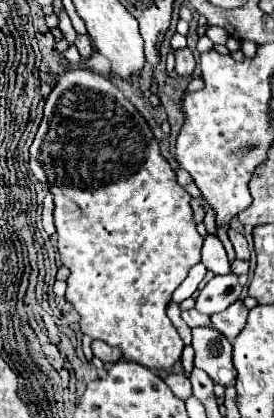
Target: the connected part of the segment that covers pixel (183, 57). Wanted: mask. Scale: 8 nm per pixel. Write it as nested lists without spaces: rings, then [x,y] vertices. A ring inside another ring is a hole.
[[[184,48],[184,50],[176,50],[174,54],[176,54],[176,74],[180,78],[192,78],[194,66],[196,66],[192,52],[188,48]]]

